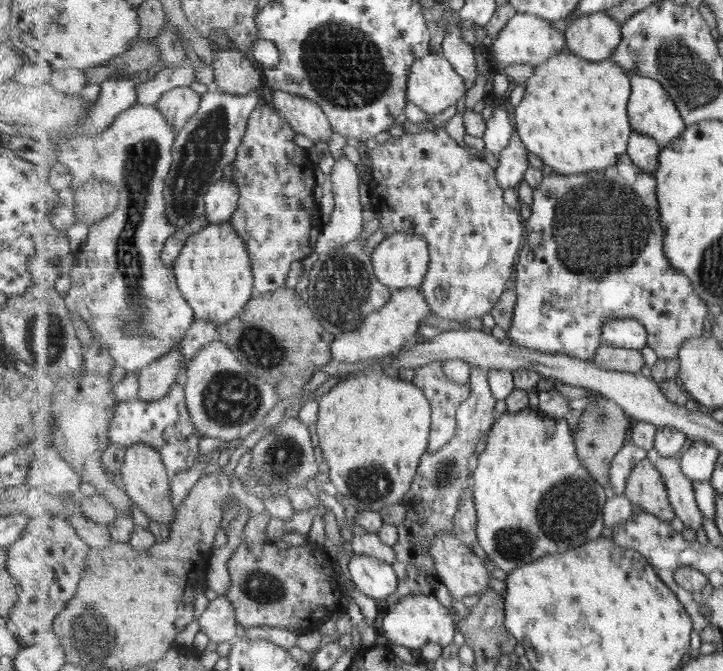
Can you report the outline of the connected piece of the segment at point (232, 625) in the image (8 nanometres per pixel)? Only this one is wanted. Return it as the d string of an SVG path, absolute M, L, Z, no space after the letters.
M226 594L218 595L205 610L198 623L210 642L232 644L238 639L242 629L236 620L236 607Z

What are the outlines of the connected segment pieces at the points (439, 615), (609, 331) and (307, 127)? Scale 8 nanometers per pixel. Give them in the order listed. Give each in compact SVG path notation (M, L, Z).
M413 595L403 598L397 605L390 606L382 620L383 636L389 644L409 649L420 649L428 643L440 647L449 646L455 640L455 634L461 629L460 622L450 610L447 610L433 595Z
M613 318L600 329L601 344L629 350L648 346L648 330L635 318Z
M277 91L273 94L273 105L298 135L304 135L314 144L332 142L332 125L325 112L307 98Z

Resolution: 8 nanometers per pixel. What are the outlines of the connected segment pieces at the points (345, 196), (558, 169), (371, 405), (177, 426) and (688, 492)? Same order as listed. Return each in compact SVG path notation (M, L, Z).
M342 160L335 162L331 172L331 190L335 194L336 207L333 211L330 221L325 224L324 230L320 235L320 238L316 242L316 252L320 257L326 256L337 250L340 246L345 246L347 243L354 242L359 239L359 235L363 232L363 219L365 206L361 206L361 200L359 200L359 184L361 184L361 178L359 179L359 172L355 168L353 162Z
M564 51L549 58L543 64L536 67L535 74L526 84L526 94L523 101L515 109L515 130L518 131L522 142L529 148L529 152L535 154L543 164L548 165L558 175L579 175L582 173L591 173L592 171L601 171L617 165L620 157L628 153L628 144L634 131L628 116L628 103L632 96L631 77L624 68L621 68L615 60L607 59L604 61L589 61L578 57L575 53Z
M367 374L367 376L351 376L344 381L340 380L326 394L321 396L319 401L320 411L316 422L316 442L322 449L320 453L324 456L324 461L328 465L328 472L337 491L342 494L346 508L352 514L358 511L380 511L386 506L402 503L405 495L409 492L414 478L416 477L421 459L428 452L430 433L432 432L432 403L426 397L424 390L411 382L389 378L385 374Z
M185 382L171 386L167 396L159 400L139 398L118 404L115 407L115 415L109 423L109 435L111 442L122 444L123 448L135 444L149 444L157 448L171 475L187 470L195 464L201 453L199 442L204 438L204 435L197 430L188 410Z
M655 447L648 451L648 459L657 467L657 470L661 471L670 501L684 526L695 531L703 529L705 516L695 496L695 485L683 472L680 461L675 457L661 456Z

